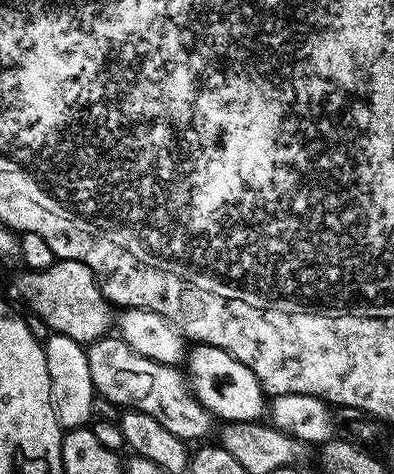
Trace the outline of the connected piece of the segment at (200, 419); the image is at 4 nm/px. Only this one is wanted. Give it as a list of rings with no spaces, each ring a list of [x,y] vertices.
[[[106,337],[88,344],[91,381],[96,394],[111,401],[115,406],[147,413],[155,417],[163,429],[175,433],[175,437],[192,441],[204,440],[215,424],[214,416],[197,399],[192,386],[184,374],[180,375],[177,367],[168,367],[159,361],[135,353],[131,345],[124,343],[120,337]]]

